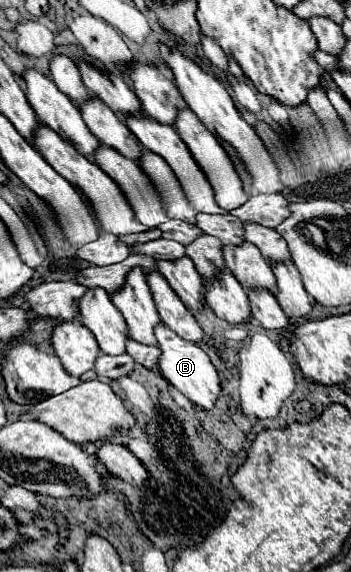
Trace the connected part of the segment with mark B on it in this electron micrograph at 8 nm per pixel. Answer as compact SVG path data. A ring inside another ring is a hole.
M163 323L157 325L155 337L157 337L159 349L161 349L161 357L159 357L159 371L161 371L161 375L175 389L179 389L193 405L197 405L201 409L213 409L217 397L221 395L221 383L219 383L217 369L213 367L209 355L197 343L181 339L177 333L173 333Z

